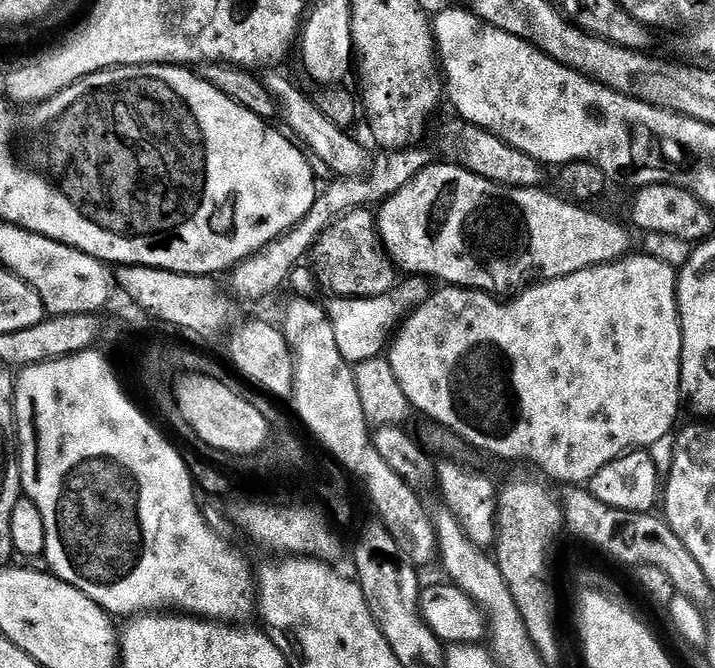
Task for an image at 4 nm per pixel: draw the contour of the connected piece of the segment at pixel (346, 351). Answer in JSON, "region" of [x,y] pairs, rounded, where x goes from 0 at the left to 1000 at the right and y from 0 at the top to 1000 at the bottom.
{"region":[[[576,413],[565,424],[561,421],[551,425],[544,437],[536,437],[531,442],[466,443],[467,446],[455,452],[453,463],[463,485],[463,494],[467,497],[469,518],[481,540],[498,545],[509,539],[517,542],[527,537],[544,513],[544,500],[555,493],[555,488],[578,463],[586,460],[603,443],[604,431],[596,425],[601,427],[592,418]]]}

